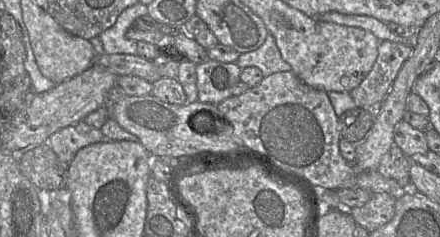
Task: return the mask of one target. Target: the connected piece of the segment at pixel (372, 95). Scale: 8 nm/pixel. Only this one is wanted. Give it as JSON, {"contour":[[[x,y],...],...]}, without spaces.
{"contour":[[[380,41],[377,59],[358,87],[350,92],[357,108],[382,103],[413,50],[409,43]]]}

